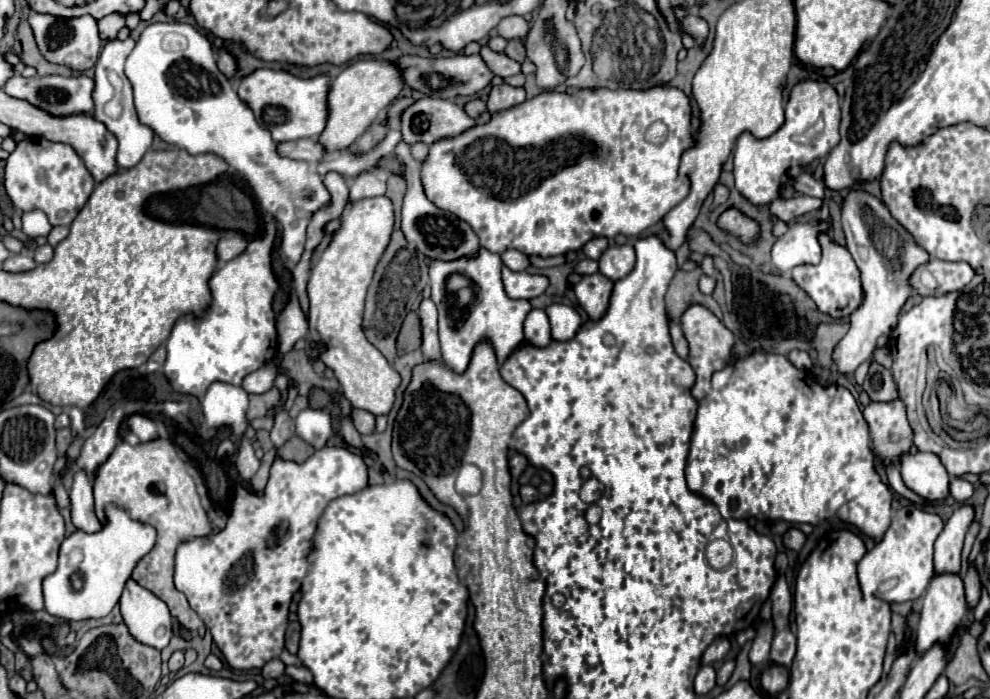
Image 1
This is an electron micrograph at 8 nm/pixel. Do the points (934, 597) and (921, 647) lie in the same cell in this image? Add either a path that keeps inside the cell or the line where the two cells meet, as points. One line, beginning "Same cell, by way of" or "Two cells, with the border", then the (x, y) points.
Same cell, by way of (932, 622)

